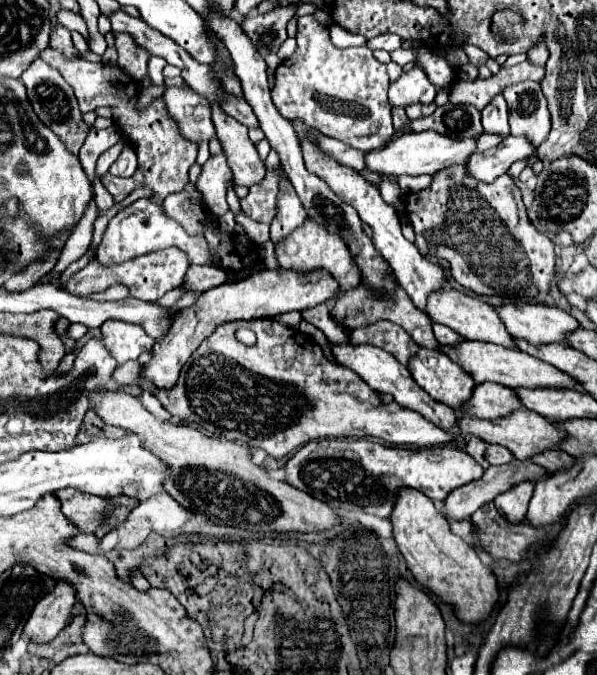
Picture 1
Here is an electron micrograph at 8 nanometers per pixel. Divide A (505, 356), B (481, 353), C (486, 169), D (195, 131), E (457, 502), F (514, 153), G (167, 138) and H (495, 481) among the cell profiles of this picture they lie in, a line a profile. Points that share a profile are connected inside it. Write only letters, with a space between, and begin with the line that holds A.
A B
C F
D
E H
G

